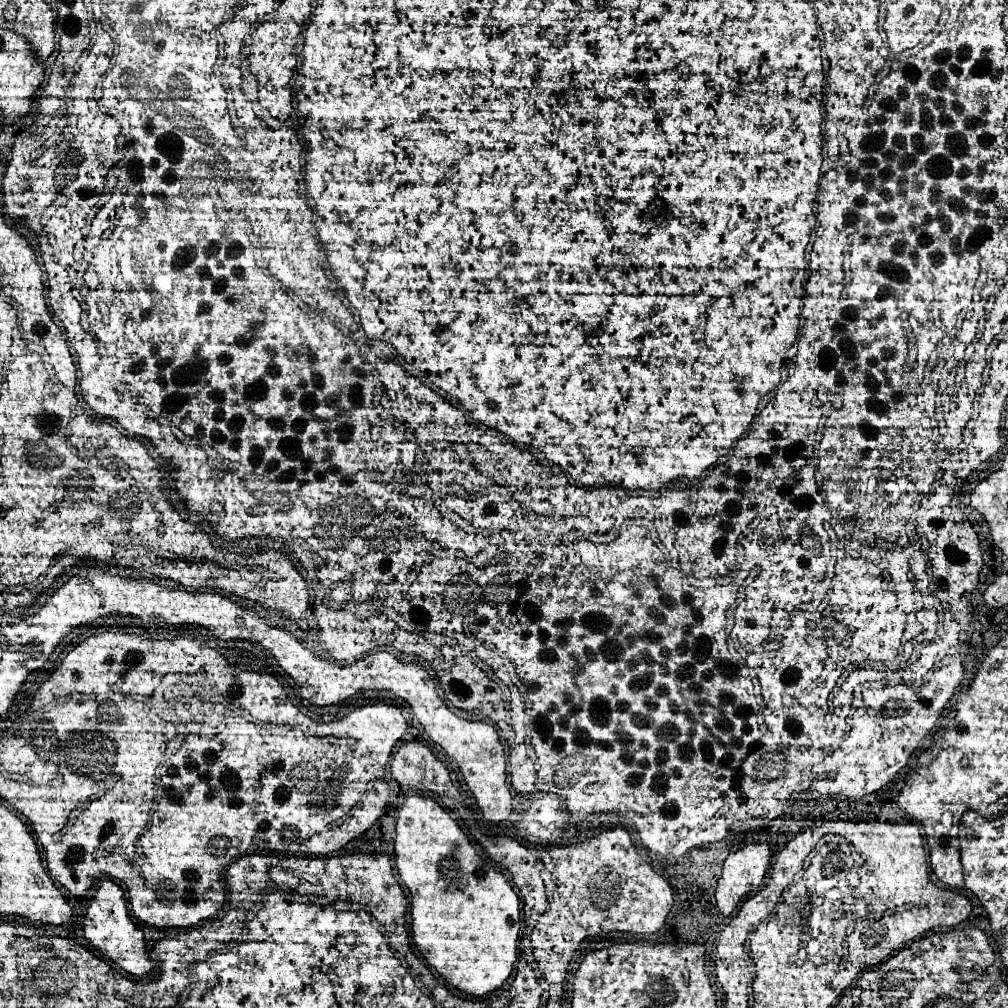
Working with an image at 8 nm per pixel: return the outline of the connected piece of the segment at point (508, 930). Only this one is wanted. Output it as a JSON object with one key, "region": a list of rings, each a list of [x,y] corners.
{"region":[[[408,796],[404,806],[398,810],[394,856],[400,882],[410,892],[412,942],[428,966],[464,994],[484,996],[498,990],[512,974],[518,958],[518,932],[522,922],[520,900],[508,880],[482,862],[456,820],[452,820],[450,814],[430,796]]]}

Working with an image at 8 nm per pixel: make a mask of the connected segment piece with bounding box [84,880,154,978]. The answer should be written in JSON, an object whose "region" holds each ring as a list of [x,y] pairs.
{"region":[[[102,880],[100,882],[100,888],[98,888],[94,900],[90,902],[90,908],[88,908],[88,914],[86,914],[86,920],[84,920],[84,936],[106,958],[110,958],[116,966],[120,966],[122,970],[126,970],[128,974],[132,974],[136,978],[148,976],[152,972],[152,968],[154,968],[152,960],[150,960],[150,954],[146,950],[144,934],[132,922],[132,918],[128,914],[124,892],[112,880]]]}

